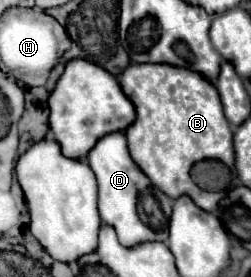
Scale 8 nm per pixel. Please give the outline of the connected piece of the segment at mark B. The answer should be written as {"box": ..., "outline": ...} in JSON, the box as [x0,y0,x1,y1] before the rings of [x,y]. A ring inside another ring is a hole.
{"box":[119,64,233,210],"outline":[[[131,64],[119,74],[119,84],[137,108],[135,122],[125,130],[135,164],[169,198],[187,194],[199,208],[215,210],[226,192],[201,190],[191,180],[189,170],[197,160],[207,158],[221,160],[223,164],[233,162],[233,134],[223,116],[217,88],[195,70],[167,64]]]}

